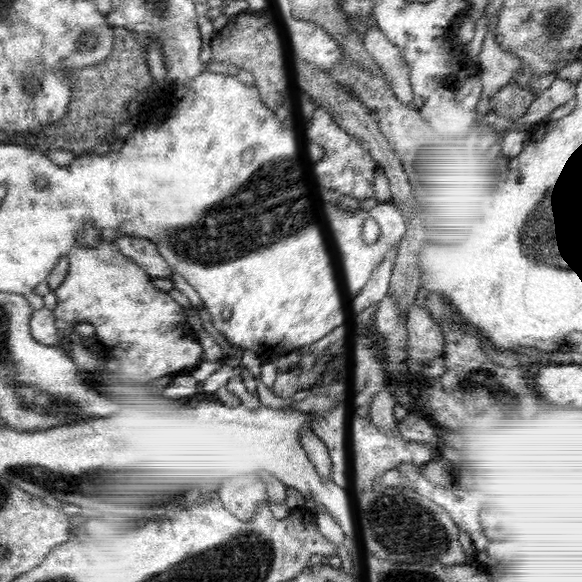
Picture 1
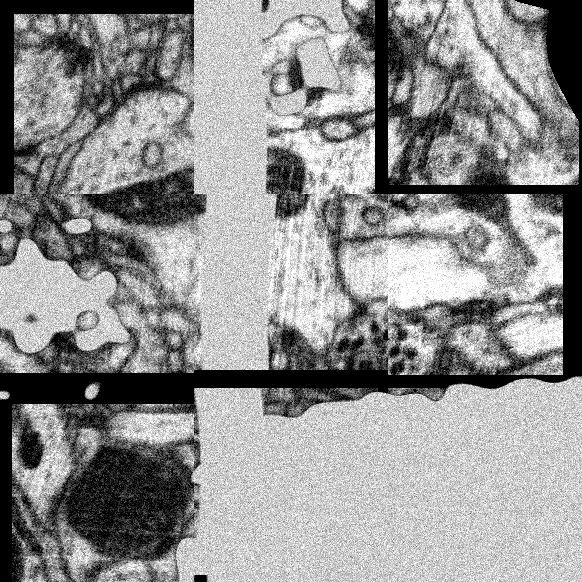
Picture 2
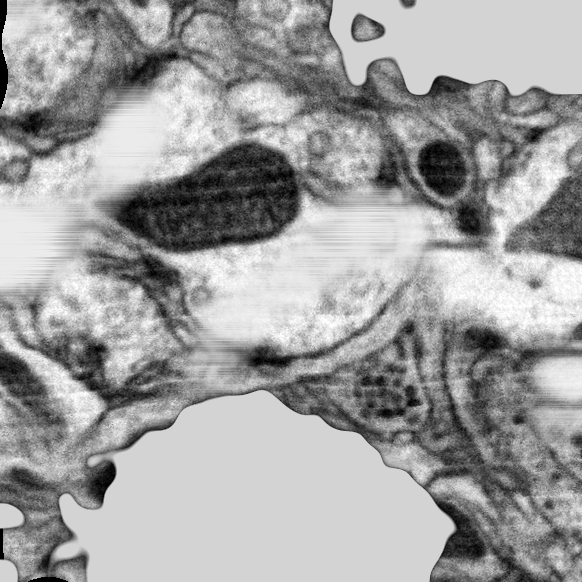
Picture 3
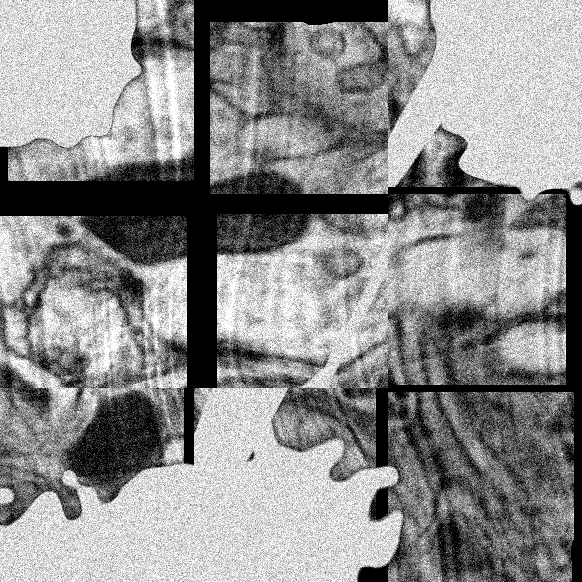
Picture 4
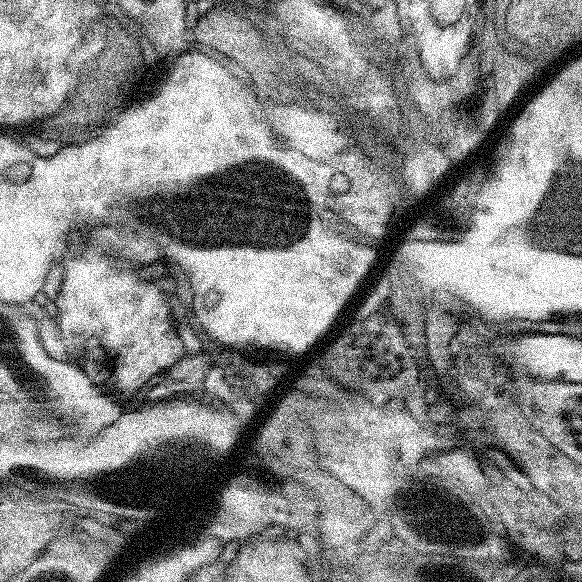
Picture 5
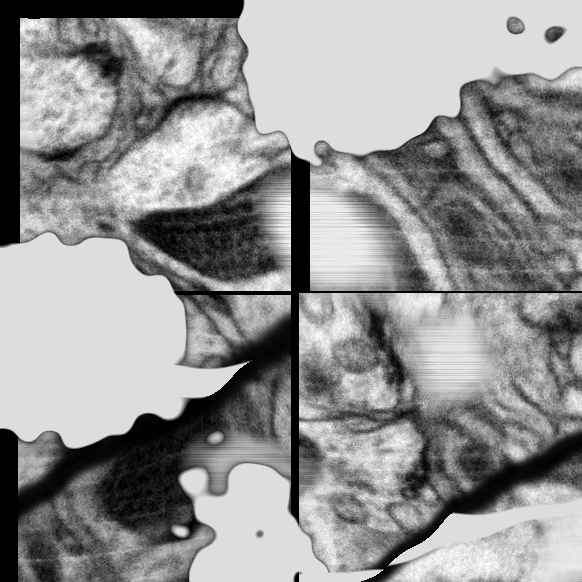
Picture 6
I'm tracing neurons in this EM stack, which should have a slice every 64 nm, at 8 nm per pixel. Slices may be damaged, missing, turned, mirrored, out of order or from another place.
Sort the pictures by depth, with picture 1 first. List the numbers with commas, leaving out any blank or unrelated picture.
1, 5, 3, 4, 6, 2

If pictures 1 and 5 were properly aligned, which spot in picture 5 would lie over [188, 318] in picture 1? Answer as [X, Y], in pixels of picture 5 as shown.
[175, 308]

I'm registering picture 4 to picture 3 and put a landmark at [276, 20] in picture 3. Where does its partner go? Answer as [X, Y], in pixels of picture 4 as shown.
[328, 59]

